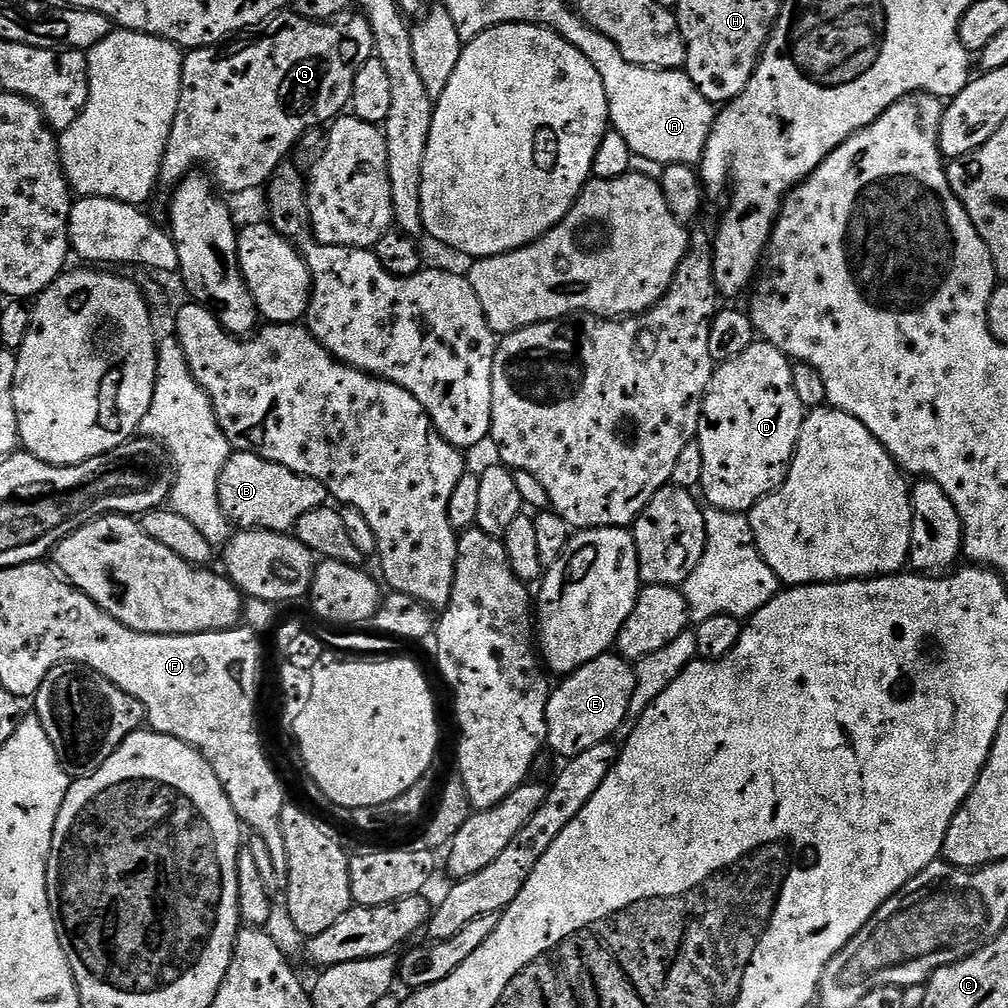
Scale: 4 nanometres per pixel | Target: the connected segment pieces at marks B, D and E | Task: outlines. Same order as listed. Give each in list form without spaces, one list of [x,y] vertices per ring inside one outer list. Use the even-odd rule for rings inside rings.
[[[233,451],[218,482],[218,502],[222,506],[226,518],[231,520],[233,525],[240,530],[291,533],[295,529],[298,518],[302,518],[302,514],[306,514],[306,510],[325,507],[329,500],[328,491],[326,486],[322,486],[322,482],[286,470],[286,466],[275,464],[258,454],[250,454],[249,452]]]
[[[753,342],[733,360],[725,360],[712,373],[708,393],[704,396],[704,409],[700,415],[698,443],[702,446],[703,499],[711,507],[727,512],[749,513],[762,498],[781,488],[796,453],[796,443],[802,430],[806,409],[798,402],[794,391],[792,364],[782,350],[767,342]]]
[[[605,654],[567,673],[561,680],[564,681],[548,694],[547,747],[563,758],[571,758],[590,750],[590,746],[609,743],[612,735],[619,733],[626,710],[630,710],[630,698],[636,685],[635,667],[619,654]]]

